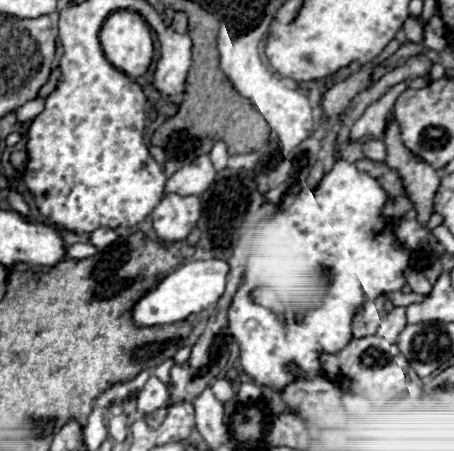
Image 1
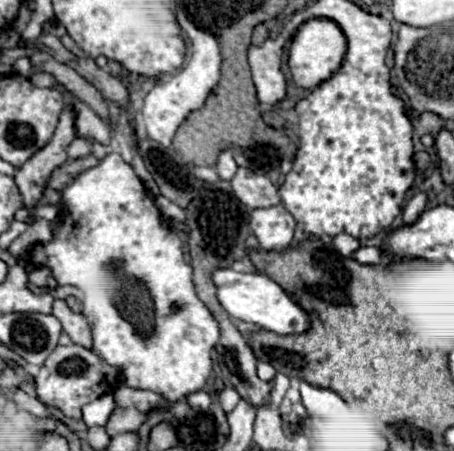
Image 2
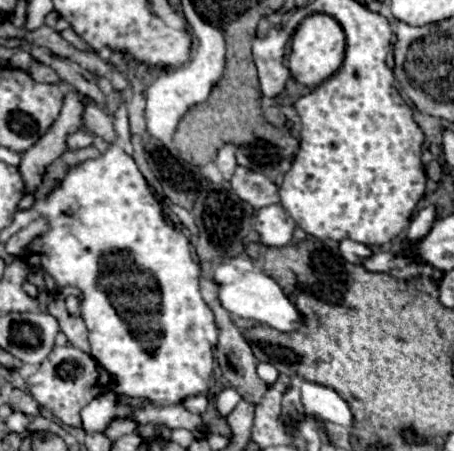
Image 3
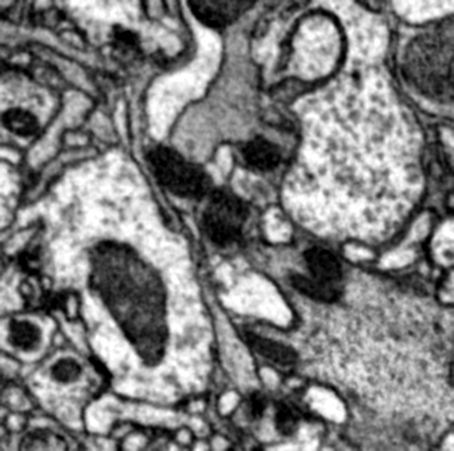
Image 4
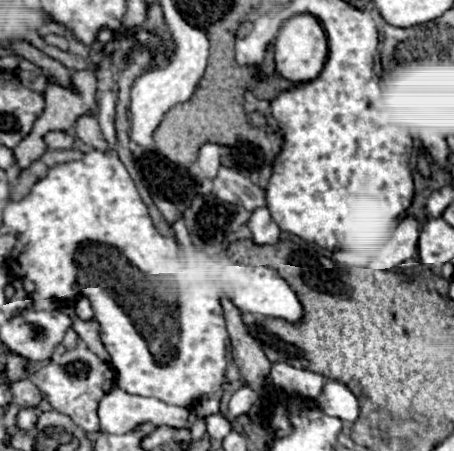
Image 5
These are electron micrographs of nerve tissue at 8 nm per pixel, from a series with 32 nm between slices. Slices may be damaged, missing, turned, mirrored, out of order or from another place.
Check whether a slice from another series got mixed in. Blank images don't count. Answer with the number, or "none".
none

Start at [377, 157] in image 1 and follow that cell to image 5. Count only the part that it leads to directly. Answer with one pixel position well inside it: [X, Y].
[57, 140]

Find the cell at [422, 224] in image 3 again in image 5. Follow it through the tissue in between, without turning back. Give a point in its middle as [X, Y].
[403, 245]

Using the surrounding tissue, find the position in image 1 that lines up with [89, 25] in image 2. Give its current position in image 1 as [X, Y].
[368, 28]

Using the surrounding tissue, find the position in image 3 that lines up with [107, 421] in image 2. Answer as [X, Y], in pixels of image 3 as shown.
[103, 424]

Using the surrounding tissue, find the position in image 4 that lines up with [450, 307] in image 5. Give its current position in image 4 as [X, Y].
[437, 309]

